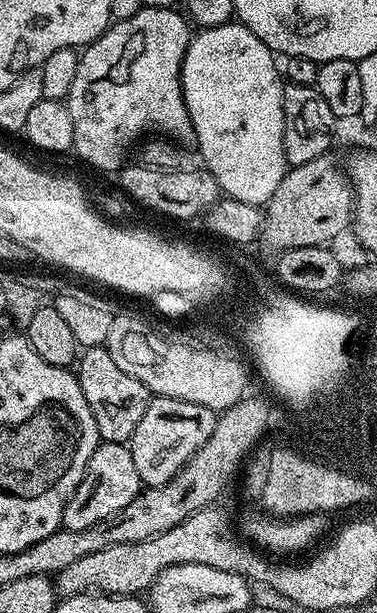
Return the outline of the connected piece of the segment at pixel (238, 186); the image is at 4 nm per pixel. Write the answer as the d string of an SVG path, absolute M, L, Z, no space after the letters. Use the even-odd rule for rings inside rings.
M238 20L210 26L199 33L189 41L180 73L184 103L196 133L196 146L204 157L203 165L227 197L263 207L274 192L278 192L278 184L282 184L286 173L282 108L285 83L278 69L277 55Z

